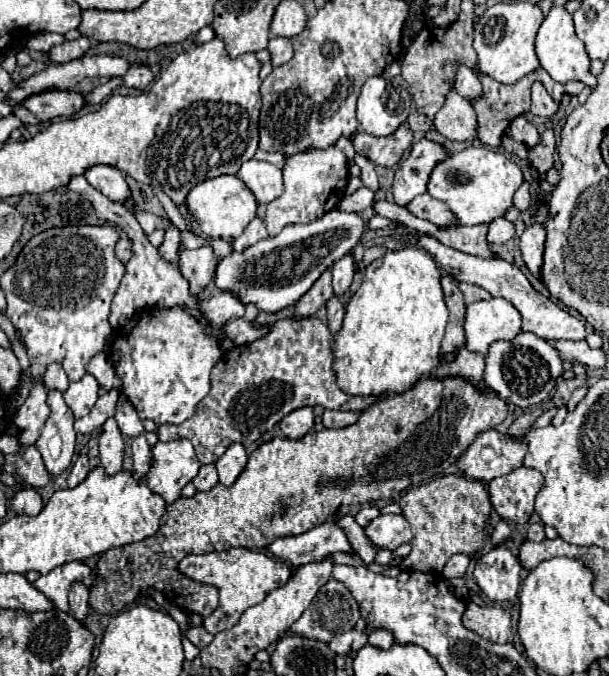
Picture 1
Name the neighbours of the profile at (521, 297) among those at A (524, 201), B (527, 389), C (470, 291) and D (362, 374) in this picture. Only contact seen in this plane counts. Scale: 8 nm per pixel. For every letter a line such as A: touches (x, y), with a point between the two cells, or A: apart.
A: apart
B: touches (537, 335)
C: touches (479, 287)
D: touches (428, 252)

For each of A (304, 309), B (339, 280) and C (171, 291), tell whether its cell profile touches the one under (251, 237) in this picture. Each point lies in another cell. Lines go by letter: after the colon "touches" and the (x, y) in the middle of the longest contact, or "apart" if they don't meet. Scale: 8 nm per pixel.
A: apart
B: apart
C: apart

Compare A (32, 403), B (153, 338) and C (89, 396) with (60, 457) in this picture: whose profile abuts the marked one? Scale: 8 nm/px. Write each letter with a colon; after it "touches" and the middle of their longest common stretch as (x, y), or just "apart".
A: touches (47, 416)
B: touches (73, 427)
C: touches (67, 406)

